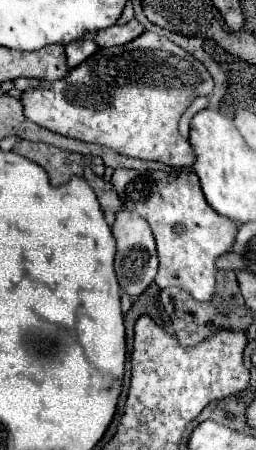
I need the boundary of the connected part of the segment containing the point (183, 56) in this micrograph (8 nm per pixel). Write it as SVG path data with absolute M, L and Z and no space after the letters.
M145 31L141 33L141 37L121 47L97 49L93 57L69 69L69 73L61 81L53 81L47 87L39 85L35 89L25 89L21 95L21 103L25 109L25 117L29 121L53 133L87 143L99 143L121 155L137 159L161 161L171 167L191 167L195 155L189 141L185 141L179 135L177 123L199 93L211 93L211 91L213 91L213 79L201 61L197 61L193 55L177 47L167 37L161 37L153 31Z

